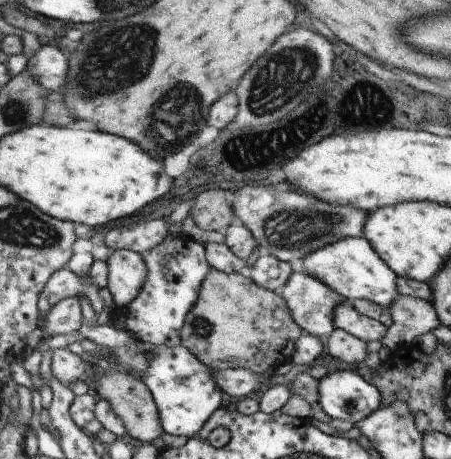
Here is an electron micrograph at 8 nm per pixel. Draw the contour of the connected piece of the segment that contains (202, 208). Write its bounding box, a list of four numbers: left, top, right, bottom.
[190,189,236,233]

